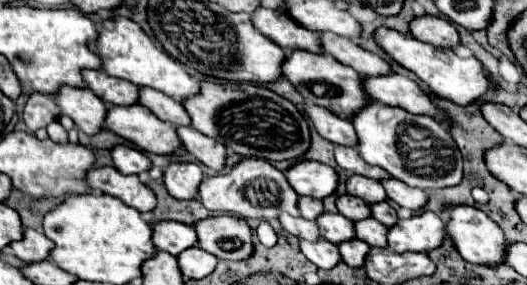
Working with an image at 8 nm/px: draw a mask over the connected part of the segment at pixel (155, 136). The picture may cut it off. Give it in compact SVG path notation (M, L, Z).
M107 104L105 128L133 142L137 148L155 154L173 154L175 148L181 146L175 126L159 120L149 108L141 104L127 108L115 108Z

